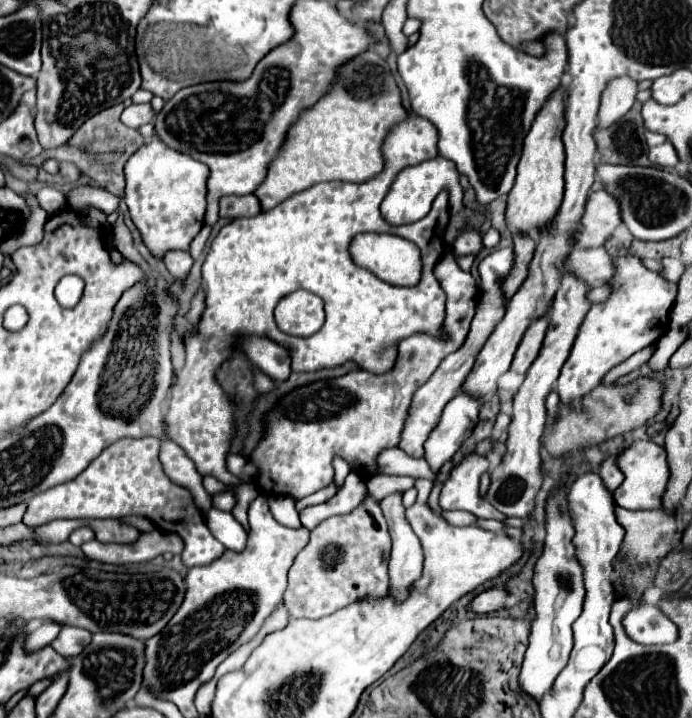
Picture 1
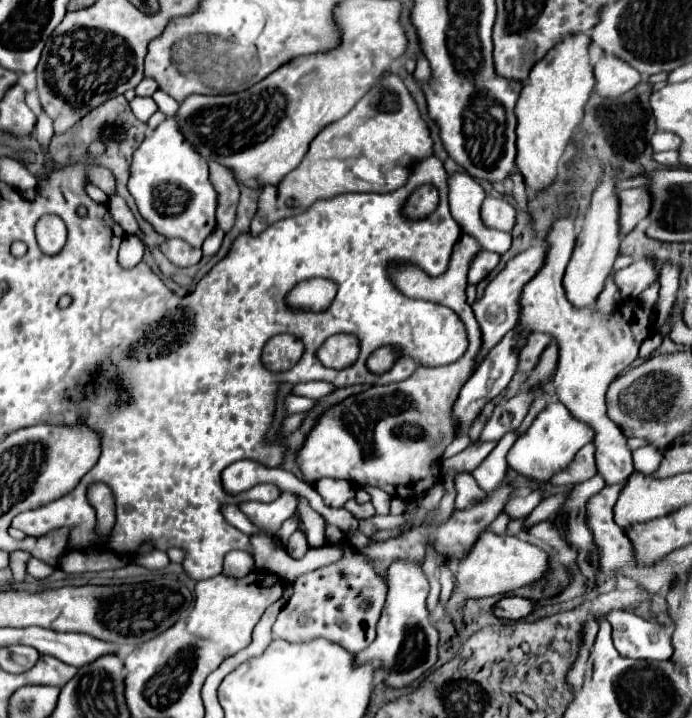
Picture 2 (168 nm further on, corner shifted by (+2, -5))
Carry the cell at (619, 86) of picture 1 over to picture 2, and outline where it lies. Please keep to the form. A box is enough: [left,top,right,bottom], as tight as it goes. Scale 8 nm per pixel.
[595,56,641,100]

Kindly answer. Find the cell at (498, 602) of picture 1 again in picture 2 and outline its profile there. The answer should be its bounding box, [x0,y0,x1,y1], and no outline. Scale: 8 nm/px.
[493,596,533,620]

